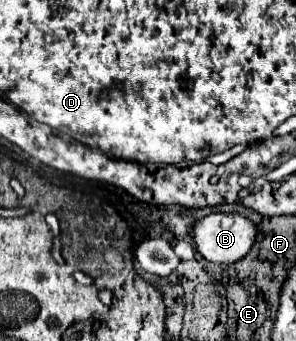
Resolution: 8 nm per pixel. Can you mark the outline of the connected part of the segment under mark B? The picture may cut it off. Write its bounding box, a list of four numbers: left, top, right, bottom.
[194,214,258,262]

